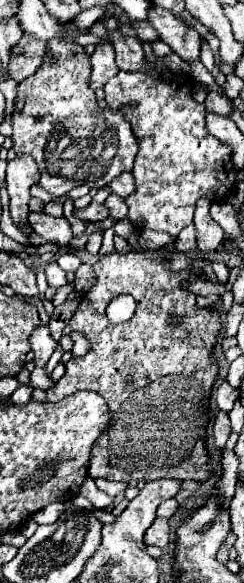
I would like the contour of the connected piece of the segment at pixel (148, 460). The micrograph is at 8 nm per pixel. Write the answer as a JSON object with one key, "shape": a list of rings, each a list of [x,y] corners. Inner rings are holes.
{"shape":[[[130,251],[126,255],[120,255],[120,253],[110,253],[110,255],[104,255],[100,257],[96,263],[94,263],[94,271],[96,271],[96,285],[84,295],[82,303],[78,305],[76,313],[72,315],[70,319],[70,327],[74,331],[82,331],[86,335],[86,339],[90,341],[90,351],[84,355],[84,357],[72,357],[68,363],[66,363],[66,373],[64,377],[52,385],[48,391],[46,391],[46,399],[50,403],[56,403],[80,389],[92,389],[96,391],[98,395],[102,395],[110,407],[110,423],[106,427],[106,431],[98,437],[98,441],[94,443],[92,447],[92,457],[90,457],[90,465],[88,465],[88,477],[92,479],[106,479],[106,481],[124,481],[124,483],[130,483],[130,481],[154,481],[154,479],[160,479],[160,477],[170,477],[170,479],[194,479],[194,481],[204,481],[208,477],[208,471],[206,471],[206,463],[208,463],[208,455],[206,455],[206,449],[204,449],[204,441],[206,441],[206,423],[208,423],[208,399],[210,399],[210,389],[218,377],[218,363],[212,359],[212,347],[216,345],[216,335],[220,333],[220,315],[214,311],[214,309],[200,309],[196,307],[196,295],[190,293],[186,287],[180,287],[182,281],[188,277],[190,269],[186,271],[180,271],[180,273],[174,273],[168,269],[164,257],[160,257],[158,253],[154,251]],[[120,293],[128,293],[134,297],[136,301],[136,313],[130,321],[122,323],[122,325],[112,325],[106,317],[106,305],[110,303],[112,297],[120,295]],[[178,315],[182,317],[182,325],[172,325],[172,317]]]}

